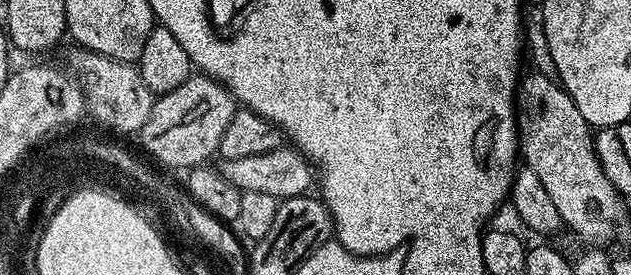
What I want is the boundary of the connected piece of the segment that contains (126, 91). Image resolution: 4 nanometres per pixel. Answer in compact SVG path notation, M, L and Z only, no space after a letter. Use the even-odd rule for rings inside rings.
M87 52L83 60L81 87L85 93L85 108L99 124L104 124L111 132L131 132L137 134L145 126L156 97L145 86L138 67L125 60L114 60Z

